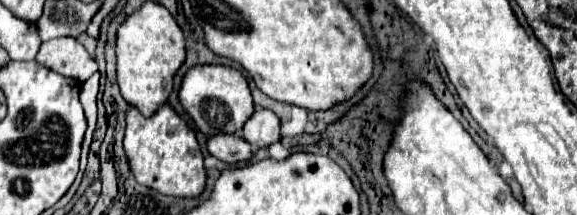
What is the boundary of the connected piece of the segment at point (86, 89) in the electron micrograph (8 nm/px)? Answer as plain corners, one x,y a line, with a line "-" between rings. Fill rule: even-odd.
99,73
91,75
81,85
81,105
85,109
85,117
87,117
91,131
93,131
93,125
97,121
97,91
99,91

